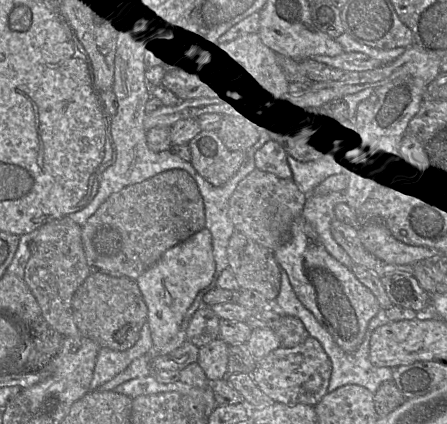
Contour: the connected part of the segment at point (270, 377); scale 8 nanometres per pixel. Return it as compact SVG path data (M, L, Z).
M309 336L303 343L295 347L288 348L280 346L271 351L264 358L256 362L251 376L262 392L275 402L287 405L302 403L316 406L328 393L331 374L332 362L329 356L325 352L322 344L314 337Z

